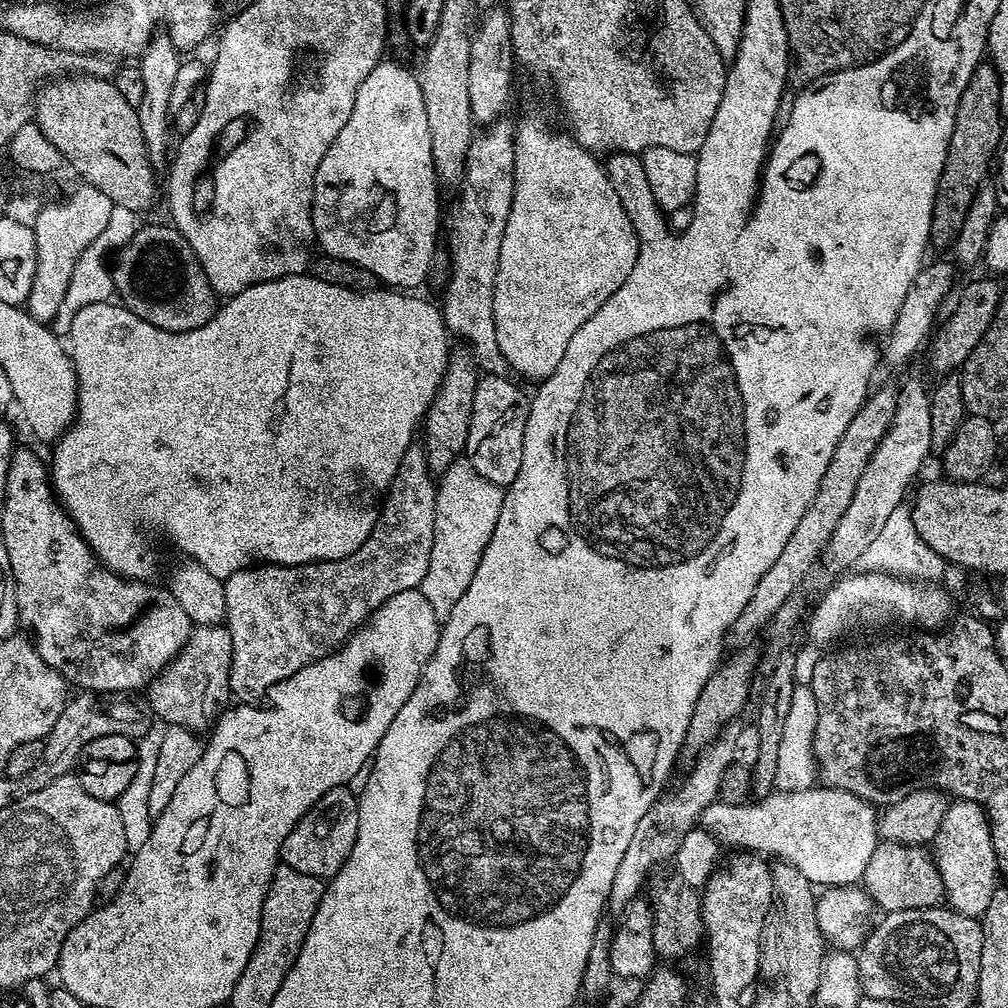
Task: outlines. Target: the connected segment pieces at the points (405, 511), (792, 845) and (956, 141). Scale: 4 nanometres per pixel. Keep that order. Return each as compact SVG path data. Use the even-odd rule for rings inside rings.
M413 446L409 448L406 455L402 458L402 462L394 474L392 485L388 488L382 501L380 519L377 520L370 538L366 538L366 542L362 542L362 546L358 550L354 550L354 554L350 554L344 560L322 560L318 564L293 564L291 566L287 564L262 564L259 566L249 566L226 577L224 580L224 594L226 596L226 610L228 611L226 627L232 639L230 686L233 693L260 691L260 693L263 693L265 690L272 688L273 685L292 676L298 670L302 670L302 666L312 664L316 660L321 660L321 658L327 656L328 653L335 652L361 624L367 621L368 617L376 611L377 606L383 600L388 600L402 590L419 588L422 578L426 578L426 566L430 566L430 550L434 546L436 486L437 481L434 479L434 474L428 468L428 457L424 455L419 447Z
M827 786L786 792L776 790L750 803L734 804L717 800L702 812L700 824L723 847L734 845L734 848L740 850L782 859L796 866L814 886L822 888L857 885L863 879L870 856L880 841L877 809L852 792Z
M982 62L974 70L966 90L962 90L952 137L948 143L948 157L938 182L934 198L930 244L933 249L953 243L966 222L970 206L988 176L988 163L1001 147L1002 117L1000 114L1000 76L991 63ZM993 151L993 152L992 152ZM984 180L984 181L983 181Z

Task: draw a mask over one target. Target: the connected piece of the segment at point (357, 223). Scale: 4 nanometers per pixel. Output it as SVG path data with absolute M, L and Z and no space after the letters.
M381 62L366 74L366 82L358 90L354 98L354 110L350 110L350 118L342 130L338 130L338 138L326 150L326 158L316 171L314 178L314 190L312 191L312 225L316 231L315 243L320 244L325 253L329 256L336 256L338 259L349 260L365 267L376 275L381 285L392 290L416 290L420 283L428 276L432 268L432 259L436 256L436 234L440 226L440 188L434 158L430 150L430 122L426 122L426 102L420 89L420 81L415 71L403 68L400 64L387 64Z

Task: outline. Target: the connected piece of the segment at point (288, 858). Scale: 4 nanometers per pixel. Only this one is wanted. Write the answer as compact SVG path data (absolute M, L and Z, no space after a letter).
M351 787L332 788L306 815L300 819L286 834L280 847L280 860L287 867L298 870L302 874L331 878L342 870L346 858L350 858L350 850L354 850L354 838L358 838L358 810L360 801L357 793L351 792Z

